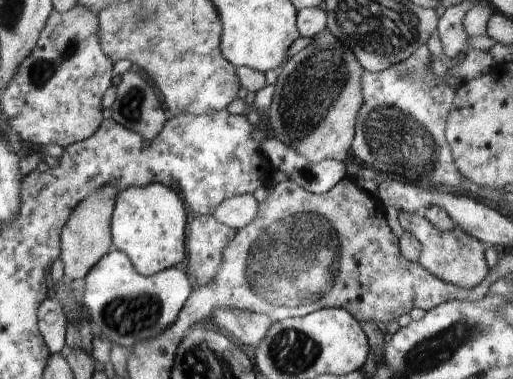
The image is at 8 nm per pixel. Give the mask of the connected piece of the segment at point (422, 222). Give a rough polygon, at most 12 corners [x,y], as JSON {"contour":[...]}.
{"contour":[[412,213],[417,263],[465,289],[487,277],[486,245]]}

